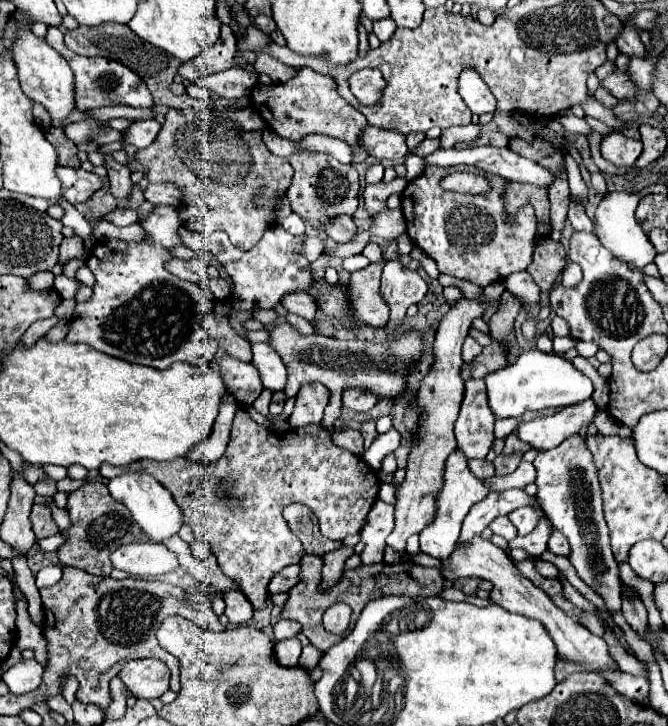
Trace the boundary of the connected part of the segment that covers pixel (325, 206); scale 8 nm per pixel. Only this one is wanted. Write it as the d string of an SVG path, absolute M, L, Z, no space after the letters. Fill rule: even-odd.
M294 151L288 161L294 167L294 177L292 177L292 185L288 189L288 199L292 203L292 211L302 215L306 219L308 225L322 229L326 219L338 213L346 213L352 215L360 203L360 181L358 181L358 173L356 169L346 169L346 165L342 167L332 167L330 157L326 153L318 153L318 151Z

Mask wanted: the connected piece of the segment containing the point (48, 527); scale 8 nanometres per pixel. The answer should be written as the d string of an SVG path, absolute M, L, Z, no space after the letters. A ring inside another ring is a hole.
M34 505L32 507L32 515L30 515L30 521L32 521L32 527L34 527L34 533L36 537L50 537L50 535L56 535L60 529L58 525L54 523L52 515L50 515L50 509L48 507L42 507L42 505Z

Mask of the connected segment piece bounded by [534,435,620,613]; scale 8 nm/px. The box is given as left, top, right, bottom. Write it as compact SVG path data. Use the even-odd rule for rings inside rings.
M574 435L550 451L540 451L534 467L538 471L538 501L552 525L562 531L570 543L570 563L574 565L578 577L592 587L604 601L606 607L614 613L620 607L618 599L618 563L610 551L608 527L602 513L600 485L596 477L596 467L592 455L586 449L586 443L580 435Z

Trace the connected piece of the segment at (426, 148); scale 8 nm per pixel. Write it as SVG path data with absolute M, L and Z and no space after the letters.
M426 137L426 139L416 147L414 153L420 155L420 157L426 157L430 151L436 151L438 147L440 147L440 139L428 139L428 137Z

